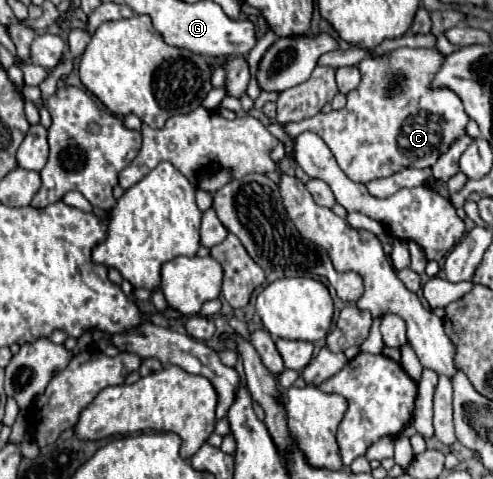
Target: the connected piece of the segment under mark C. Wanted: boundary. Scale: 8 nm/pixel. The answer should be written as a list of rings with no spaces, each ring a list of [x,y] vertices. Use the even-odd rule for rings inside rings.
[[[400,47],[380,57],[368,55],[356,65],[362,73],[362,83],[346,95],[348,103],[344,109],[318,113],[304,121],[288,123],[284,129],[292,137],[298,137],[302,131],[318,133],[334,153],[340,169],[356,183],[366,185],[406,167],[432,167],[466,133],[470,121],[454,91],[430,87],[444,59],[438,49],[412,47]],[[392,79],[400,79],[396,93],[388,93]]]

